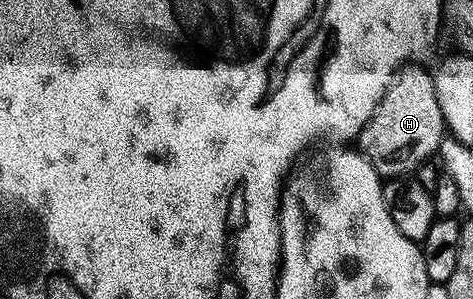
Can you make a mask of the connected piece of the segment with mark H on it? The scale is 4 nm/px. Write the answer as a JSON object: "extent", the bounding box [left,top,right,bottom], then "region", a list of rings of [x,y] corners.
{"extent":[357,64,445,180],"region":[[[408,64],[396,73],[357,139],[357,149],[371,159],[376,172],[387,180],[402,179],[423,163],[434,159],[445,137],[443,113],[437,104],[435,81],[432,73],[421,66]]]}

